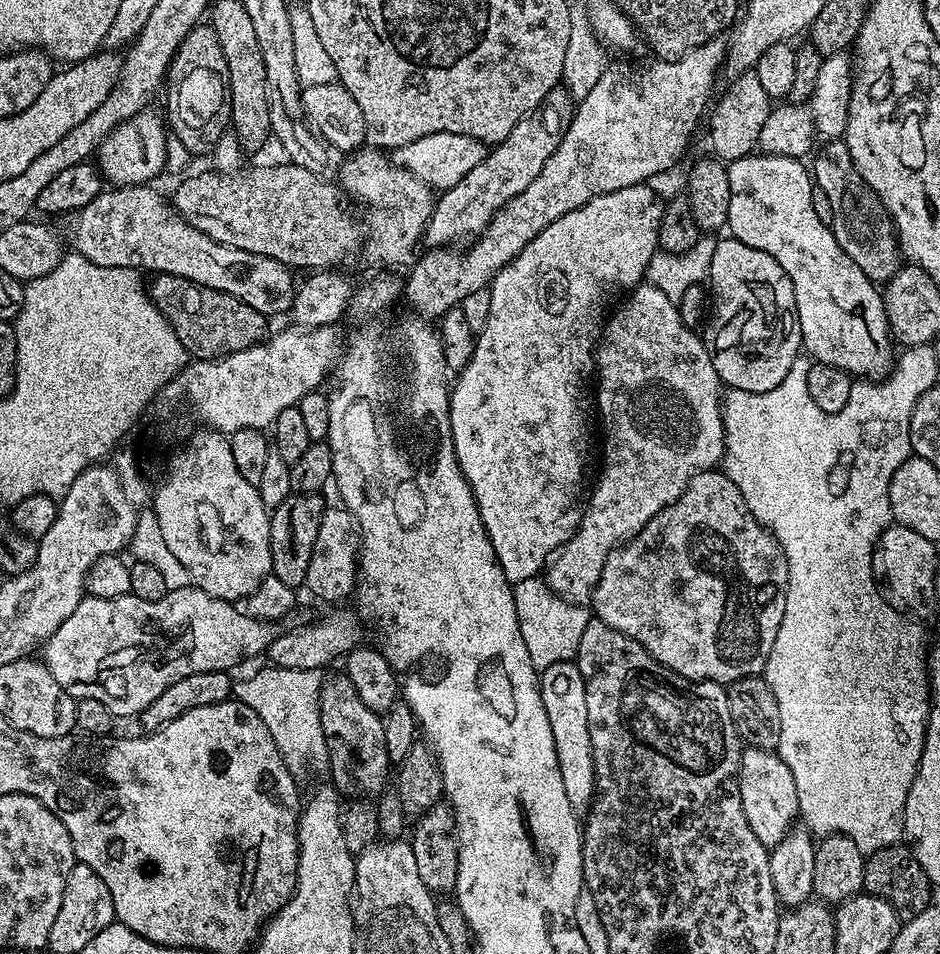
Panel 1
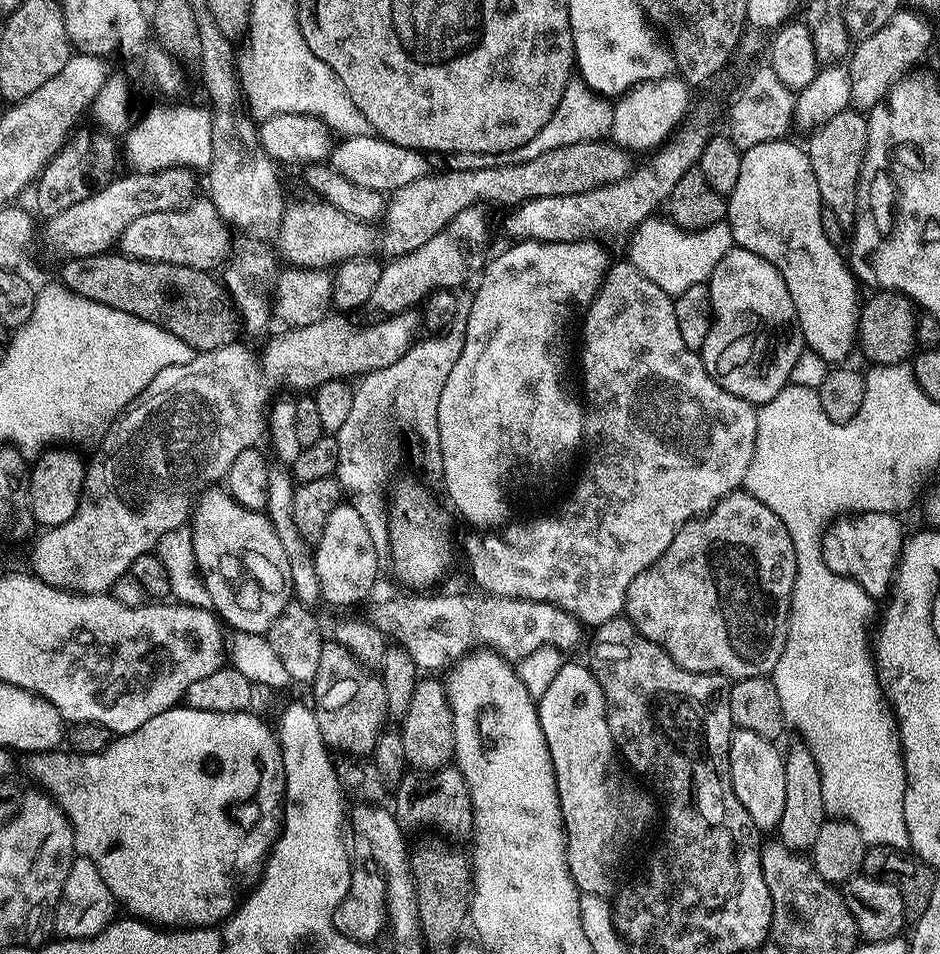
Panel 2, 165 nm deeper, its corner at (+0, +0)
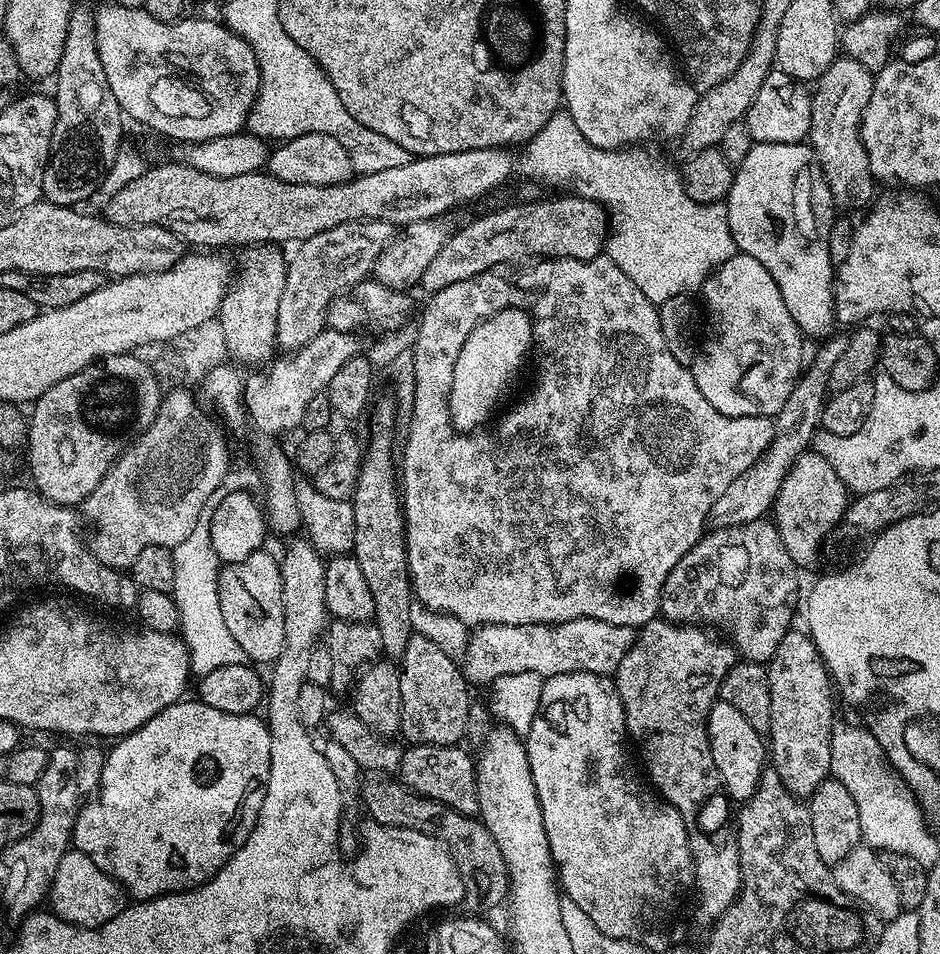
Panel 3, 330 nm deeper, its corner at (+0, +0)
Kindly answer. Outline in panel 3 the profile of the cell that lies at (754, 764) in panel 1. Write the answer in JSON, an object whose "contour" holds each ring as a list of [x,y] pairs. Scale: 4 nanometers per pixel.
{"contour":[[[717,699],[708,715],[708,737],[710,750],[714,754],[714,766],[718,766],[725,792],[733,801],[749,800],[766,767],[766,744],[761,733],[756,732],[754,726],[746,722],[744,715],[736,707],[730,706],[730,702]]]}

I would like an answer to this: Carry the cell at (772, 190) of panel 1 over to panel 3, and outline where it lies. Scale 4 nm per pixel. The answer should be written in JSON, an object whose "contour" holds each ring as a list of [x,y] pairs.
{"contour":[[[804,142],[798,144],[753,143],[750,154],[746,154],[744,161],[735,169],[732,178],[732,189],[728,192],[726,203],[728,206],[730,234],[734,238],[737,249],[745,256],[758,258],[758,262],[762,262],[762,266],[766,266],[767,272],[770,273],[770,278],[774,278],[774,282],[782,294],[782,302],[786,302],[786,310],[790,310],[790,318],[794,318],[794,322],[800,327],[801,333],[803,333],[805,337],[820,336],[819,338],[827,338],[833,335],[834,325],[836,324],[836,315],[834,314],[834,294],[836,293],[836,289],[834,287],[834,265],[830,258],[828,239],[830,238],[830,226],[838,215],[838,209],[836,205],[832,203],[830,186],[822,174],[820,163],[816,161],[816,156],[812,153],[811,147]]]}

